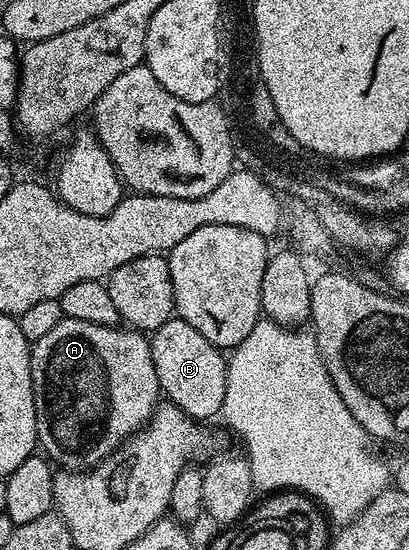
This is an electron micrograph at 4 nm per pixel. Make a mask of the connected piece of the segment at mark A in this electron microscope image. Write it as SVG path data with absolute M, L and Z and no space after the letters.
M65 317L59 327L32 342L29 358L37 440L40 448L46 449L48 460L65 471L88 471L113 456L124 441L153 418L163 397L159 375L155 375L155 363L151 359L149 337L132 327L83 323L83 319Z

